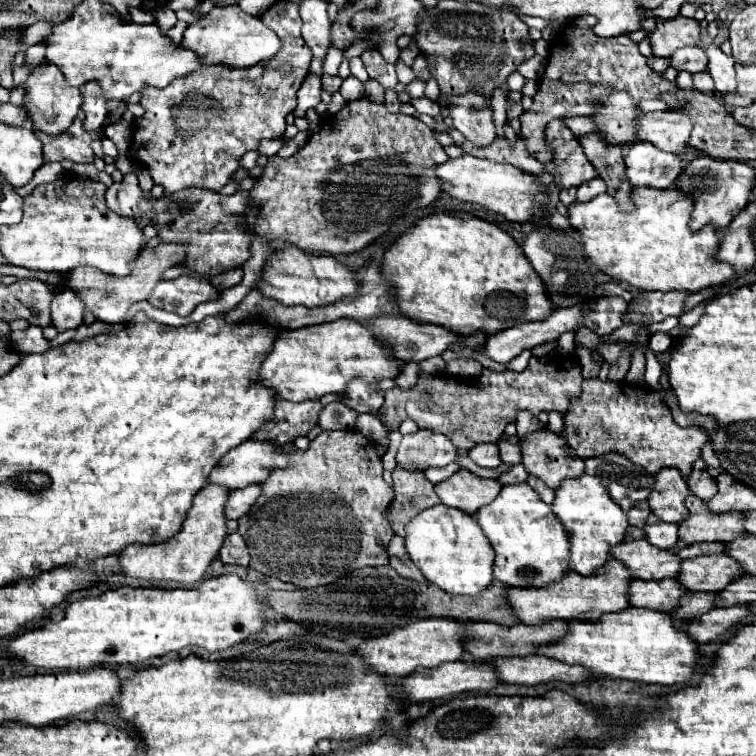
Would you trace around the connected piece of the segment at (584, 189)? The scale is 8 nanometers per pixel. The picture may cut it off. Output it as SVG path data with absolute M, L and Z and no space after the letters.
M600 178L588 180L582 186L578 186L578 194L576 194L576 202L588 202L592 198L596 198L598 194L606 192L606 184L600 182Z

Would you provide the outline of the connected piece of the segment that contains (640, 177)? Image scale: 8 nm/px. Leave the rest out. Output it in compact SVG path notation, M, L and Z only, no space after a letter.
M634 142L624 156L626 178L632 186L648 186L664 190L672 186L682 170L678 154L662 152L650 142Z

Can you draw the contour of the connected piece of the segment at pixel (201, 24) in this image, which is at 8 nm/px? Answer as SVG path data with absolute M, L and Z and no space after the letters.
M218 6L186 28L180 46L186 46L188 50L194 50L194 54L200 54L206 64L248 68L266 58L272 58L280 50L280 38L256 16L242 12L238 6Z

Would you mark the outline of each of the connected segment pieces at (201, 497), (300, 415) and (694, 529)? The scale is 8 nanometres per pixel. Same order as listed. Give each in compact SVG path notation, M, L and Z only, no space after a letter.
M206 484L192 502L192 508L186 514L186 520L182 522L182 528L178 534L174 534L170 540L162 544L150 544L150 546L128 546L120 556L120 572L130 578L142 578L142 580L154 580L160 586L192 586L194 582L202 580L206 568L216 558L224 538L226 538L226 516L224 506L228 500L228 492L224 486L218 484Z
M278 400L274 404L272 420L260 426L258 432L254 432L252 440L266 440L276 446L282 446L286 442L292 442L296 436L306 436L310 428L316 426L316 400L310 402L282 402Z
M694 494L686 496L690 516L678 524L678 540L684 544L694 542L730 542L744 534L744 516L738 512L714 514Z

